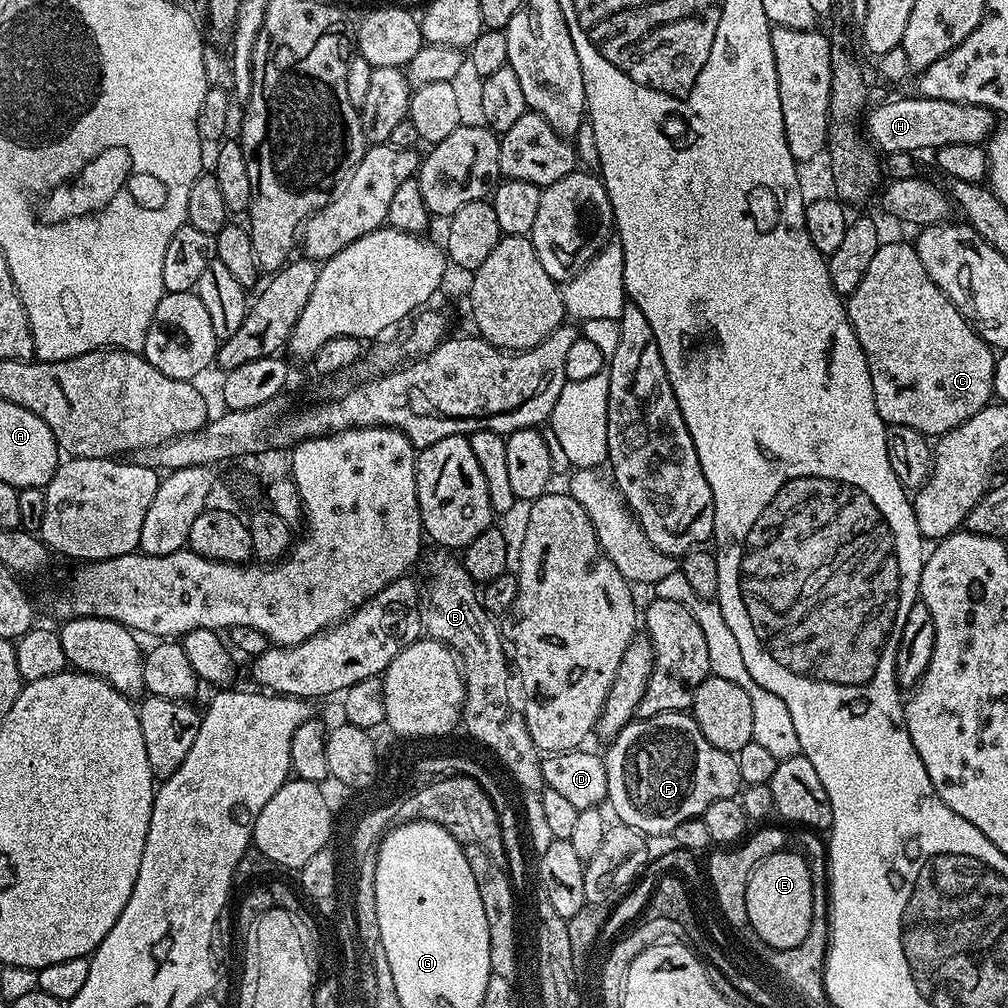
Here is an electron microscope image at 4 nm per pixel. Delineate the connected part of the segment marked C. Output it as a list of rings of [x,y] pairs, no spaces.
[[[881,243],[878,254],[874,254],[874,258],[870,258],[870,266],[866,266],[866,274],[862,274],[862,282],[858,282],[858,290],[854,290],[851,296],[847,297],[846,307],[852,328],[856,331],[858,342],[866,354],[866,362],[870,370],[870,382],[874,386],[874,402],[878,406],[878,414],[884,419],[885,425],[910,426],[914,430],[921,432],[924,436],[939,438],[950,430],[954,430],[954,426],[966,422],[974,414],[978,414],[978,410],[988,407],[994,396],[992,390],[994,386],[994,366],[996,365],[994,349],[992,345],[986,343],[976,333],[976,329],[968,323],[965,316],[952,305],[950,298],[946,298],[943,290],[928,277],[926,266],[922,266],[922,258],[918,258],[916,249],[911,243]]]

